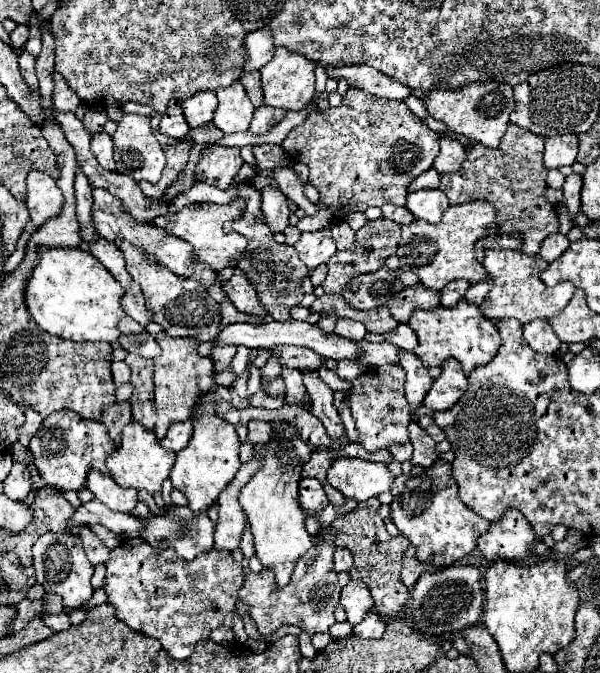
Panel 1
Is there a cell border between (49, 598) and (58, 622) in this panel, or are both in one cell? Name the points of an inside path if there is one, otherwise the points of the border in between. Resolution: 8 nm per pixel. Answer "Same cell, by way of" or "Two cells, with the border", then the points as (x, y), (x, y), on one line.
Two cells, with the border (44, 614), (53, 615), (63, 613)

